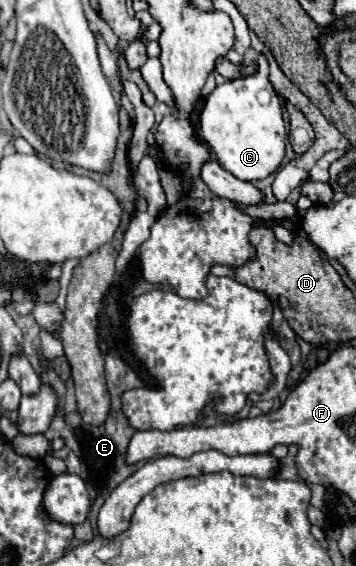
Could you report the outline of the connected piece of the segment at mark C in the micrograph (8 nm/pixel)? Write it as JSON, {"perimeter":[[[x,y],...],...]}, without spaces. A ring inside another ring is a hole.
{"perimeter":[[[265,59],[257,75],[217,85],[199,115],[199,135],[211,147],[217,161],[241,181],[259,181],[279,169],[285,157],[287,129],[283,107],[267,77]]]}

